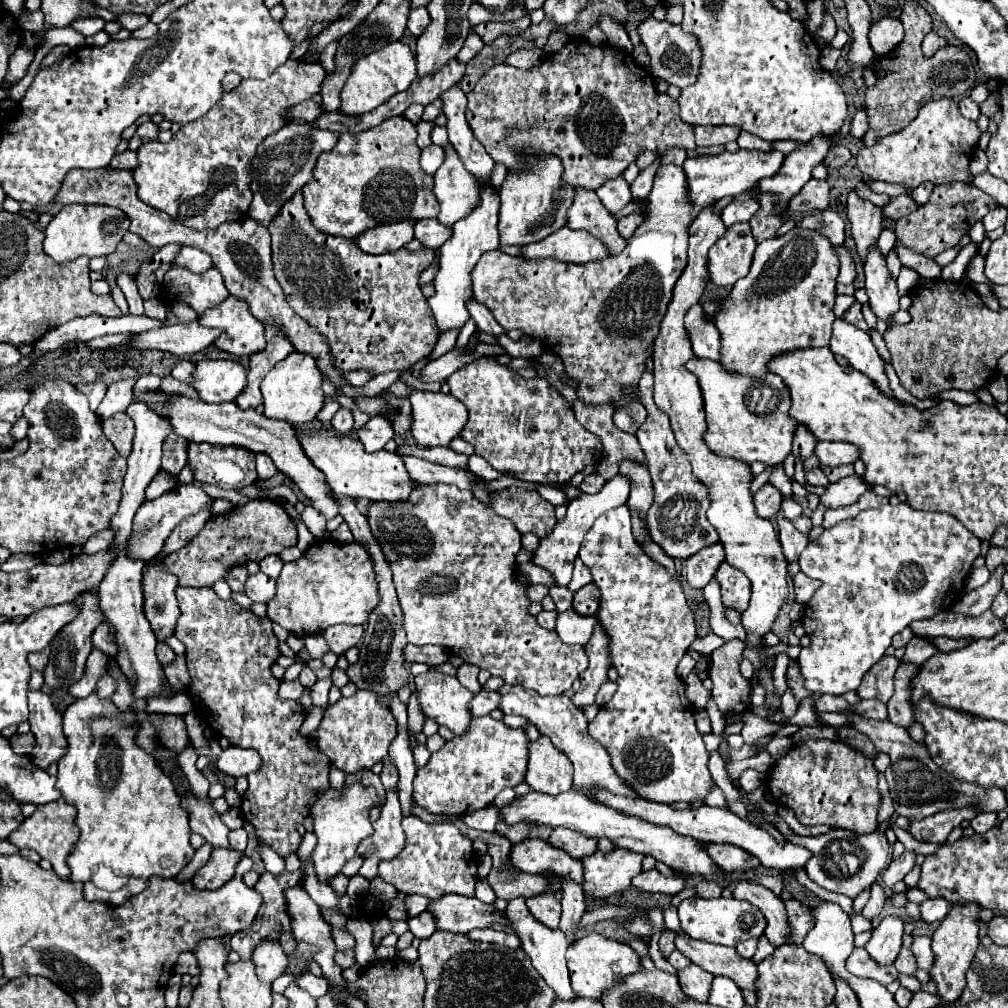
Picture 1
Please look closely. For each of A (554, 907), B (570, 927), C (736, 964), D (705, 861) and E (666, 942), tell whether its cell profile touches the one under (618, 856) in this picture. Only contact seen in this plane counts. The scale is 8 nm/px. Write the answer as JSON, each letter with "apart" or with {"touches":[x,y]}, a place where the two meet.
{"A":"apart","B":{"touches":[583,893]},"C":"apart","D":{"touches":[630,850]},"E":"apart"}

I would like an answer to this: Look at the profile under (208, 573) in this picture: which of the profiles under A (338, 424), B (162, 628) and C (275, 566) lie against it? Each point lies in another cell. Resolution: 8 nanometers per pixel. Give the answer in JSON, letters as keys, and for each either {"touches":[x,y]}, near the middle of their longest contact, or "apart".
{"A":"apart","B":{"touches":[170,571]},"C":{"touches":[267,555]}}

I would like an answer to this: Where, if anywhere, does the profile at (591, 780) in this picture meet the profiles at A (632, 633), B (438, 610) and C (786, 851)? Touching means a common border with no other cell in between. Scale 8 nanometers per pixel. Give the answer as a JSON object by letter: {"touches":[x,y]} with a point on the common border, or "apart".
{"A":{"touches":[609,760]},"B":{"touches":[533,689]},"C":{"touches":[611,792]}}

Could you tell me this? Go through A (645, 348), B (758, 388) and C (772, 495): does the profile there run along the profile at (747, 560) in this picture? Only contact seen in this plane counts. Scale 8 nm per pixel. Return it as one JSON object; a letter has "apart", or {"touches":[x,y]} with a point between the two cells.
{"A":{"touches":[673,287]},"B":{"touches":[705,419]},"C":{"touches":[756,512]}}

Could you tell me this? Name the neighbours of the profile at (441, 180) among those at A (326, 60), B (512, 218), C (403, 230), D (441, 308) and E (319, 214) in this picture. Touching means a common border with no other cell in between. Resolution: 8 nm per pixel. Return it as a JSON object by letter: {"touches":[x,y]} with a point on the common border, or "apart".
{"A":"apart","B":"apart","C":"apart","D":{"touches":[472,208]},"E":{"touches":[436,197]}}

